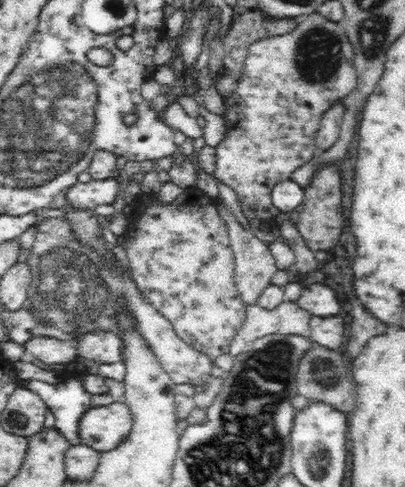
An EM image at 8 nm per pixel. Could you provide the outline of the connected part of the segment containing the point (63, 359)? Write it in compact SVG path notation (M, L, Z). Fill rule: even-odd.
M34 337L24 345L27 357L38 358L44 364L66 364L78 356L75 343L52 337Z

